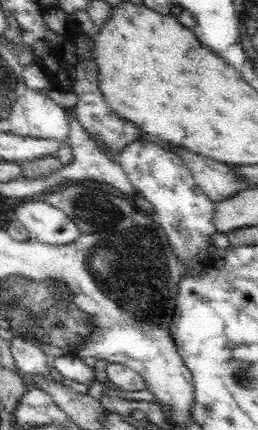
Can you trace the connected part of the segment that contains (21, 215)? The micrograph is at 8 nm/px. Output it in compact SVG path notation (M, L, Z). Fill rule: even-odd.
M34 200L22 203L20 208L16 210L16 216L18 216L18 222L24 224L30 238L43 243L63 245L74 242L81 235L78 225L73 220L70 220L62 210L50 205L46 200Z

